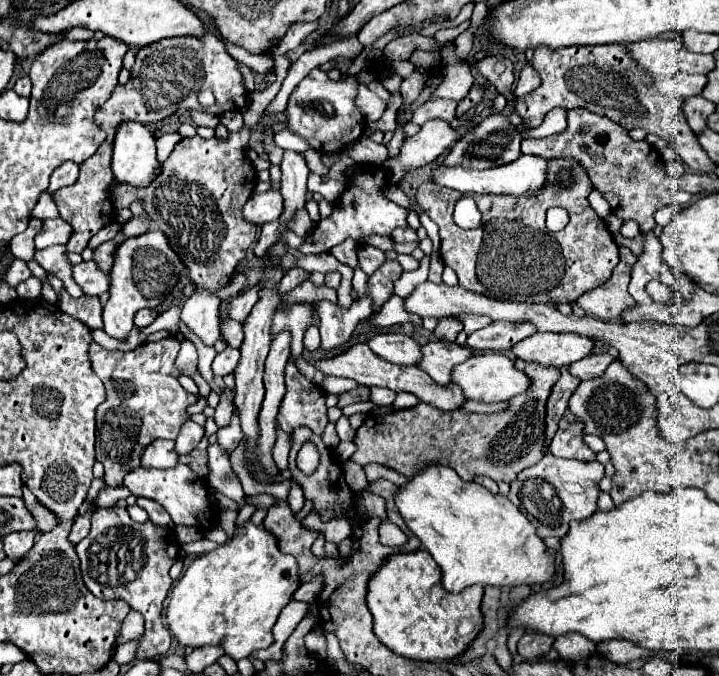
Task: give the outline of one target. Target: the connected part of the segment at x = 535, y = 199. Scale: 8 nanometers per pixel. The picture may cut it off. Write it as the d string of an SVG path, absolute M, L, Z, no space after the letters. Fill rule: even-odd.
M549 158L547 160L547 176L551 174L551 168L569 168L571 174L577 178L571 188L559 188L549 184L537 194L525 194L525 196L509 196L509 194L469 194L479 212L481 212L481 226L475 230L461 230L453 222L453 206L461 198L457 190L445 190L433 184L421 184L415 198L417 204L427 210L429 218L439 226L441 236L441 248L439 256L445 266L453 268L459 286L465 290L473 290L479 294L489 294L489 298L507 298L515 302L545 302L551 306L557 306L561 302L573 302L581 294L601 286L613 272L613 268L619 262L619 248L607 230L605 220L601 220L595 210L589 206L587 196L593 190L593 184L589 182L587 170L575 160L575 158ZM551 206L561 206L569 212L571 220L561 232L549 232L545 228L545 212Z

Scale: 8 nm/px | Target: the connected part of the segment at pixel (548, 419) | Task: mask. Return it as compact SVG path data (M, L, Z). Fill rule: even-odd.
M569 366L561 368L561 378L555 382L555 386L551 388L551 394L547 398L547 408L545 408L545 444L543 448L549 448L549 442L553 438L553 434L557 432L557 422L561 420L567 402L571 398L571 394L575 392L575 388L579 386L579 378L573 376L569 372Z

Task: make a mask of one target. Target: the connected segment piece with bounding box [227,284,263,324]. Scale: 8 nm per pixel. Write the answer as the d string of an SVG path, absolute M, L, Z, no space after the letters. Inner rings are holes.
M257 284L253 288L249 288L247 292L235 296L229 304L227 304L227 312L229 312L229 318L237 320L237 322L245 322L245 318L251 314L251 308L255 306L255 302L259 300L259 292L261 292L263 286Z

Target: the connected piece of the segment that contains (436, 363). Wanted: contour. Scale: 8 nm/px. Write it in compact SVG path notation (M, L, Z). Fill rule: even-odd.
M427 342L421 346L421 352L423 360L419 368L425 370L439 384L449 384L453 368L473 356L471 348L449 342Z

